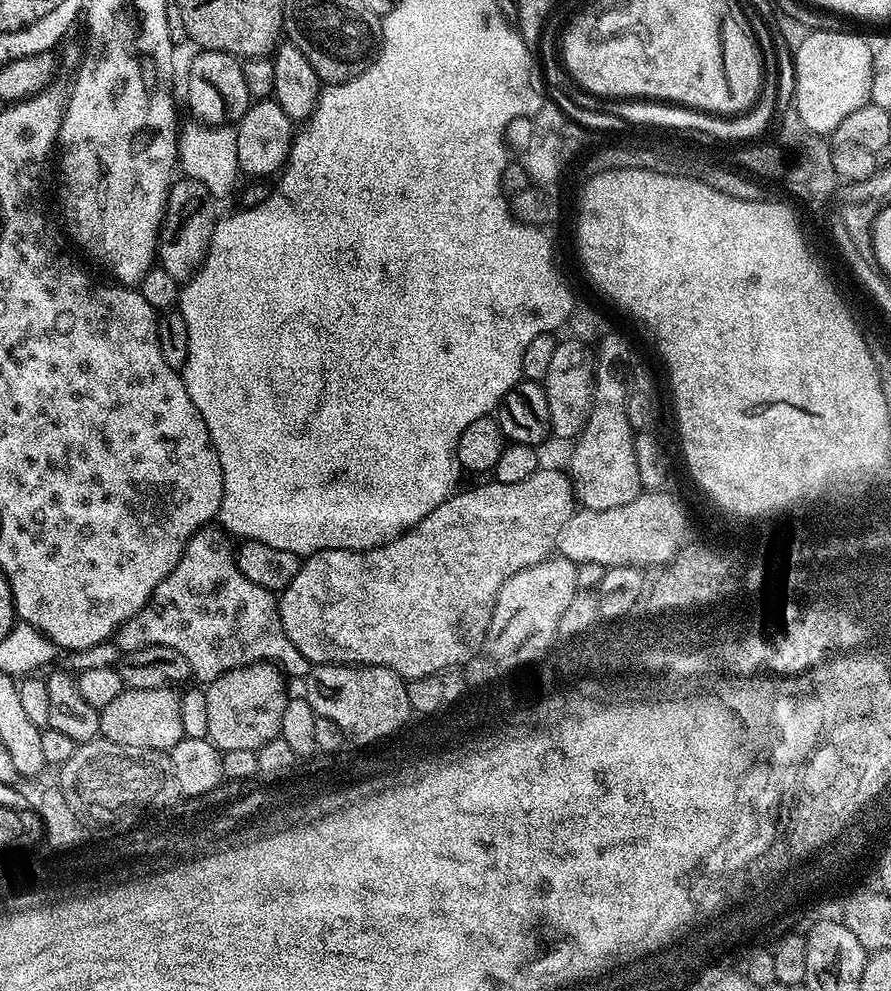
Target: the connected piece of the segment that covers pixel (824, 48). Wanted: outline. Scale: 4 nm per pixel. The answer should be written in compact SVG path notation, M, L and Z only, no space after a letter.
M809 31L808 37L802 43L801 48L794 53L796 60L796 112L800 115L799 123L809 131L816 133L819 137L827 137L829 134L835 133L838 122L842 122L842 118L846 118L846 114L854 114L854 110L858 110L862 105L869 103L872 95L872 54L874 48L870 43L867 44L860 36L855 36L852 32L816 32Z

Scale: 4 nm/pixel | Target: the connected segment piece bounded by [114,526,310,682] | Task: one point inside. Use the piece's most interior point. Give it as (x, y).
(208, 610)

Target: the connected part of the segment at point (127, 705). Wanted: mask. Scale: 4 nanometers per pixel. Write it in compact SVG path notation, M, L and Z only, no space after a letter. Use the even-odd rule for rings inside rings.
M175 687L154 690L125 688L110 706L100 709L100 736L123 746L170 750L185 737L180 697L181 693Z

